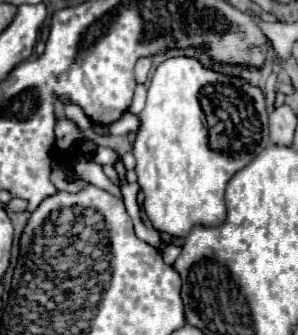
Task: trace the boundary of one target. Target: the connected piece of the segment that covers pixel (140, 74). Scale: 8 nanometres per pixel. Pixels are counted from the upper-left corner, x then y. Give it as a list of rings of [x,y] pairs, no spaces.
[[[139,59],[137,65],[135,65],[135,81],[145,85],[147,79],[149,79],[149,73],[151,73],[151,59]]]

